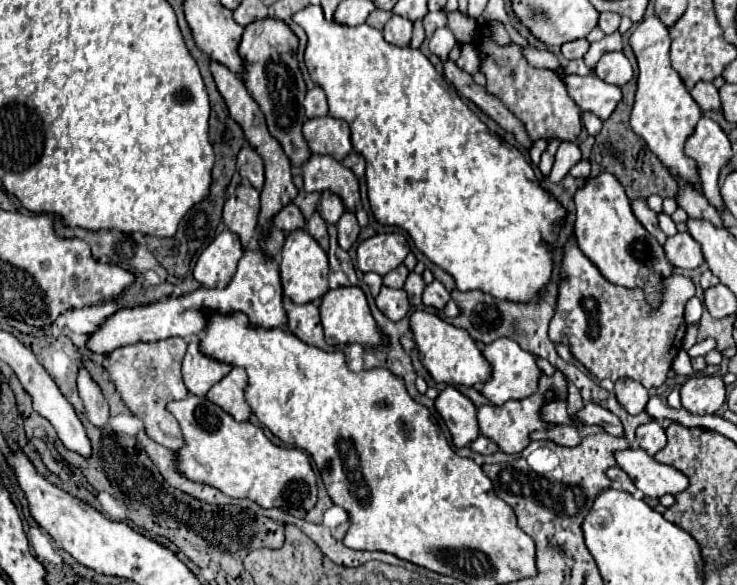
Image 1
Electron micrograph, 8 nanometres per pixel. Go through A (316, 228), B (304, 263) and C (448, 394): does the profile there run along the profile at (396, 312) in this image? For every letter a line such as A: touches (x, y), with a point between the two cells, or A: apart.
A: apart
B: apart
C: apart

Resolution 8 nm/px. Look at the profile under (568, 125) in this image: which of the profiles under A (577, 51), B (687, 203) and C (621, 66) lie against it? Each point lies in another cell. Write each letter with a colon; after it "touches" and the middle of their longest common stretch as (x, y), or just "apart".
A: apart
B: apart
C: apart

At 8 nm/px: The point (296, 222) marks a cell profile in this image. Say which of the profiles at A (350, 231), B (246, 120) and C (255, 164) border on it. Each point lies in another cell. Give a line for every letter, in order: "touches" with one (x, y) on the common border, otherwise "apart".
A: apart
B: touches (278, 211)
C: apart

